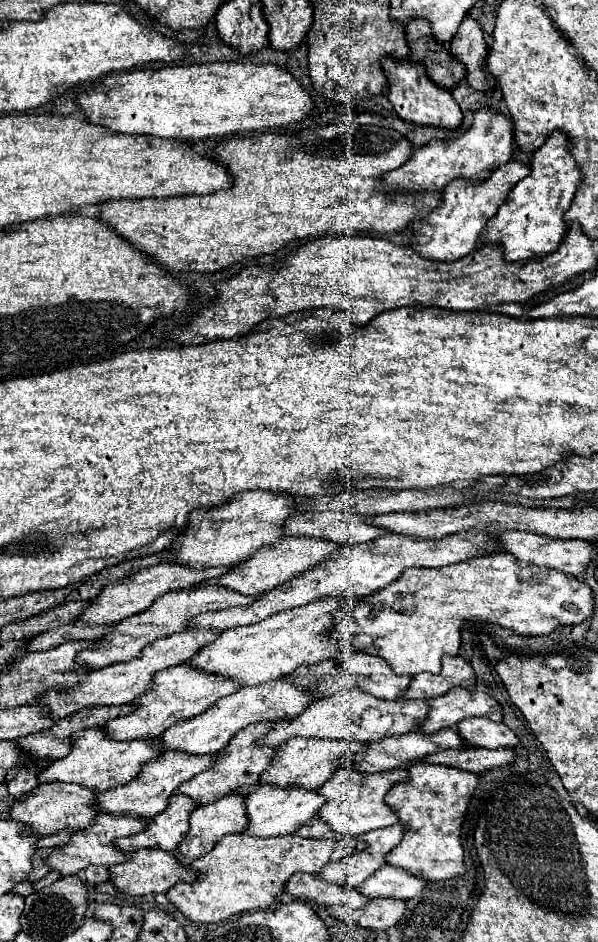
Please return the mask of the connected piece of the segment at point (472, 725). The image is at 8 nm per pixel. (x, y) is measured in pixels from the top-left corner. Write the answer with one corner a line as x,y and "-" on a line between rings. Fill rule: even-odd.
472,718
472,720
462,720
456,730
460,732
460,736
464,736
464,740
468,740
468,746
474,748
512,748
518,744
516,734
506,726
506,724
498,724
492,720
484,720
484,718

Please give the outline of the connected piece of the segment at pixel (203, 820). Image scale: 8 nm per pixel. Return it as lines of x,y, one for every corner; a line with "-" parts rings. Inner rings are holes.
224,796
212,804
206,806
198,806
192,814
190,814
190,830
186,834
186,838
178,844
178,848
174,850
176,856
180,856
182,864
190,864
196,858
204,856
208,850
214,848
214,844
226,836
226,834
238,834
240,830
244,830
248,824
248,816
246,816
246,808
244,808
244,796

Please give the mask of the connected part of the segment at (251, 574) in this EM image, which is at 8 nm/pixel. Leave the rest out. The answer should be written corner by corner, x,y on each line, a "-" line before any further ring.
290,536
290,538
280,540
280,544
272,544
272,548
260,548
260,552
252,556
252,560
244,560
244,564
234,564
228,576
206,580
202,586
208,586
208,584
228,586
236,592
244,592
244,596
258,596
276,588
276,584
284,584
286,580
304,574
306,570
314,568
318,562
328,560
336,552
336,548
340,548
340,544
332,544
332,542
316,540
316,538
304,538
304,536

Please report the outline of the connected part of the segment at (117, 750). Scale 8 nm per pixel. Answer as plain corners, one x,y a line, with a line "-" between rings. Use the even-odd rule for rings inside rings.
90,728
84,732
76,732
72,736
72,750
66,758
56,760
52,766
38,772
38,782
74,782
86,786
94,792
104,792
122,784
128,784
136,778
140,768
152,758
160,756
160,744
156,740
128,740
114,742
100,728

